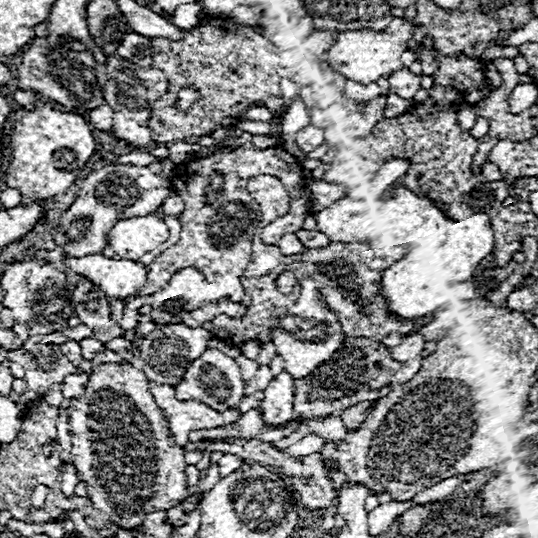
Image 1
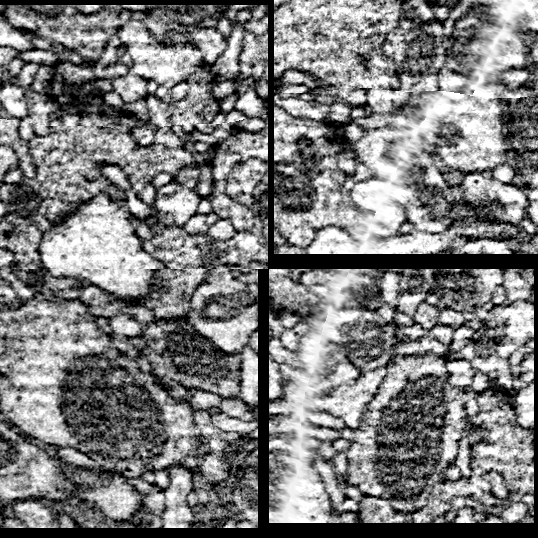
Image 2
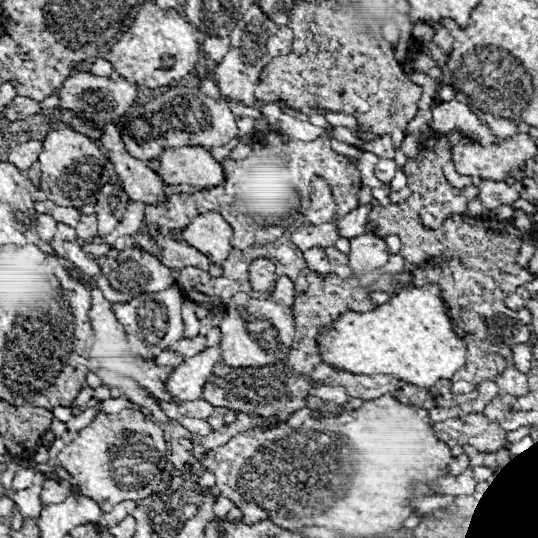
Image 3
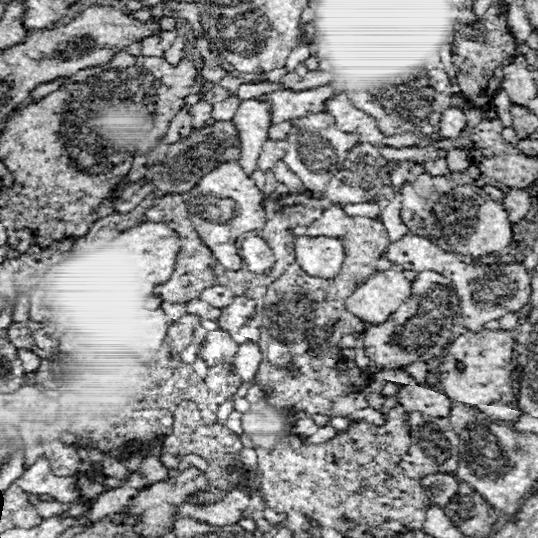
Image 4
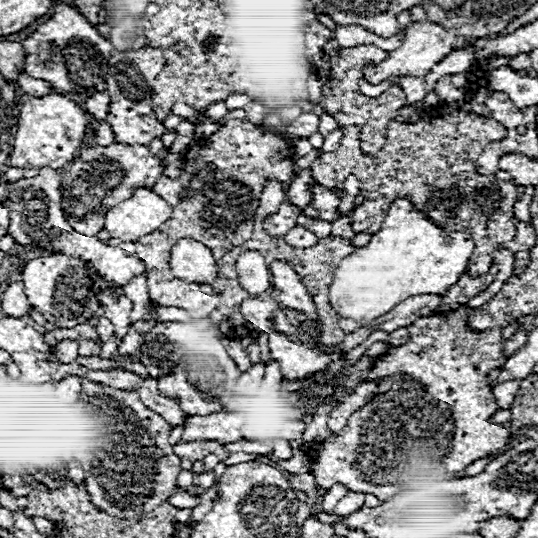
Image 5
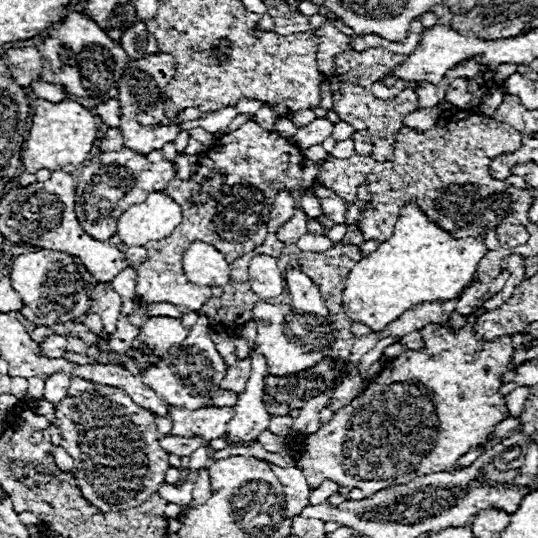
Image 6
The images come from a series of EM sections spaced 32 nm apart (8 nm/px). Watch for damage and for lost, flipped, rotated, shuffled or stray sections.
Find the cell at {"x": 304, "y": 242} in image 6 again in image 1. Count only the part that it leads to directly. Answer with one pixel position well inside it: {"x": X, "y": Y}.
{"x": 289, "y": 245}

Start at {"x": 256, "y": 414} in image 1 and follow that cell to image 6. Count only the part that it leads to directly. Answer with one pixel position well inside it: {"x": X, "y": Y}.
{"x": 209, "y": 422}

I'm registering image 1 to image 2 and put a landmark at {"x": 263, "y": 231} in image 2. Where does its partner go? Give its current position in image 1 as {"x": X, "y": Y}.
{"x": 252, "y": 249}

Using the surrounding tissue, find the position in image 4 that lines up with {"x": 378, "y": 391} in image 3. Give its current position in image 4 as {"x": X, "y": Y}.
{"x": 93, "y": 233}

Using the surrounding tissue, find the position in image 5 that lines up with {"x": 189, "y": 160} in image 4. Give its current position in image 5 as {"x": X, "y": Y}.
{"x": 333, "y": 384}

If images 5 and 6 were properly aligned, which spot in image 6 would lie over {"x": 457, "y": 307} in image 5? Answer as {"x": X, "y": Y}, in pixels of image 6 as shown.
{"x": 469, "y": 312}

